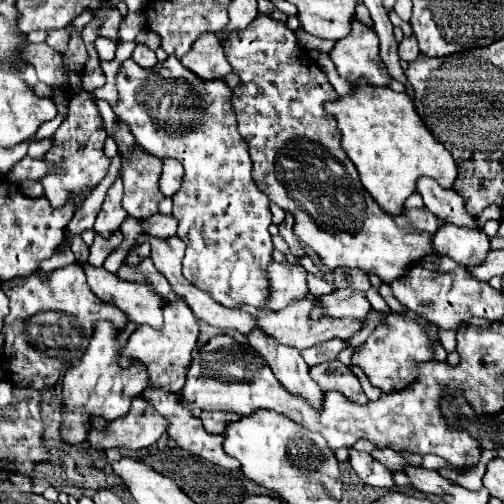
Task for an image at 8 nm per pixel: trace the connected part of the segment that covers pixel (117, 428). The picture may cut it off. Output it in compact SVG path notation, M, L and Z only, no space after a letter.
M140 395L140 397L134 397L132 401L132 409L126 417L122 419L114 419L112 423L106 423L106 421L98 421L94 419L92 421L92 431L88 435L88 443L96 449L112 449L112 447L128 447L128 449L144 449L144 447L150 447L154 445L162 433L166 431L166 417L162 417L158 411L154 411L152 405L148 405L148 401Z

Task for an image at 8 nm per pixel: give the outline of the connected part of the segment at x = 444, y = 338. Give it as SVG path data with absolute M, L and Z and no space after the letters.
M439 329L439 339L447 353L455 351L456 331Z

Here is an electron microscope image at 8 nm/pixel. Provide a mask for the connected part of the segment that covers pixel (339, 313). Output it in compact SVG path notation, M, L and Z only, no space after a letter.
M334 289L330 295L318 297L316 307L312 311L314 317L318 315L332 315L332 317L366 317L372 309L366 293L354 289Z

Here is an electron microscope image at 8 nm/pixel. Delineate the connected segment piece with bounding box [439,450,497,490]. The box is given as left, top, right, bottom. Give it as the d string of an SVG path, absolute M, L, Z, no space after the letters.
M485 450L481 454L478 466L465 470L462 474L458 474L456 471L445 467L439 471L439 474L468 490L478 490L483 486L482 477L486 471L486 464L495 457L497 457L495 450Z

